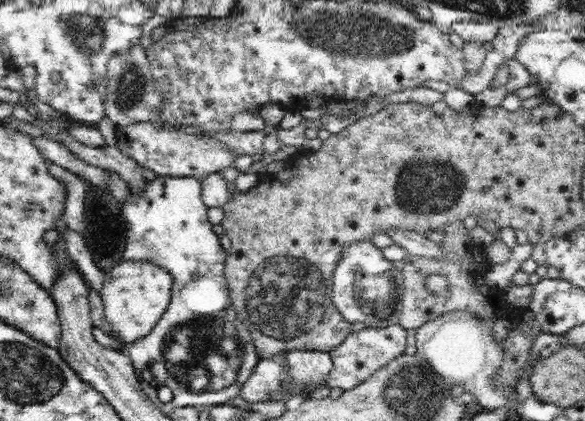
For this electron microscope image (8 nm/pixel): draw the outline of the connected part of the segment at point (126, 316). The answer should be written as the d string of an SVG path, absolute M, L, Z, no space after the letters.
M123 262L116 265L106 274L103 287L99 291L104 305L105 319L111 326L111 333L127 345L149 335L166 312L172 285L172 275L161 267L155 267L155 264Z

